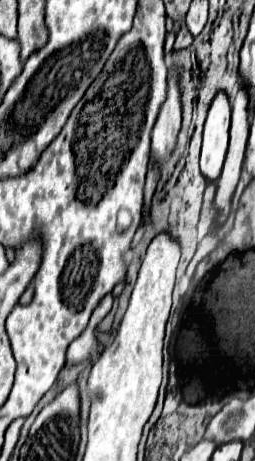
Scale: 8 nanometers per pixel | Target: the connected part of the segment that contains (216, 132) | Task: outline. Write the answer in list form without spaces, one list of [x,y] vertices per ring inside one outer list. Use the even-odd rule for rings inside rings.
[[[218,90],[204,124],[204,140],[200,154],[200,170],[208,180],[218,180],[228,148],[230,128],[230,100],[224,90]]]

